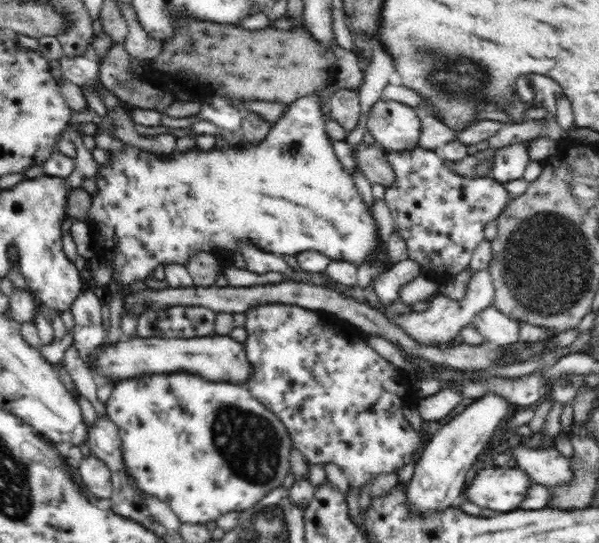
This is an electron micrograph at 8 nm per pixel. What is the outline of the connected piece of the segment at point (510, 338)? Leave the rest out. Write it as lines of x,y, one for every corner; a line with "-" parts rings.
496,307
482,309
480,313
474,315
472,322
476,331
492,344
508,347
521,341
518,321
498,311

